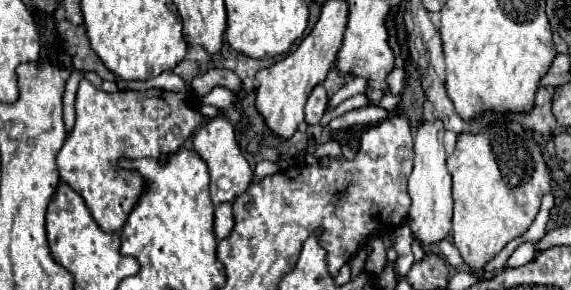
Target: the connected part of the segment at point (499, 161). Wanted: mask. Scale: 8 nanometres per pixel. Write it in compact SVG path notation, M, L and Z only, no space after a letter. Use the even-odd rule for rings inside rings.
M515 120L487 126L477 134L461 132L453 154L447 158L447 170L453 176L455 210L451 226L455 248L473 270L483 270L507 242L533 224L543 194L551 190L551 172L539 144Z

